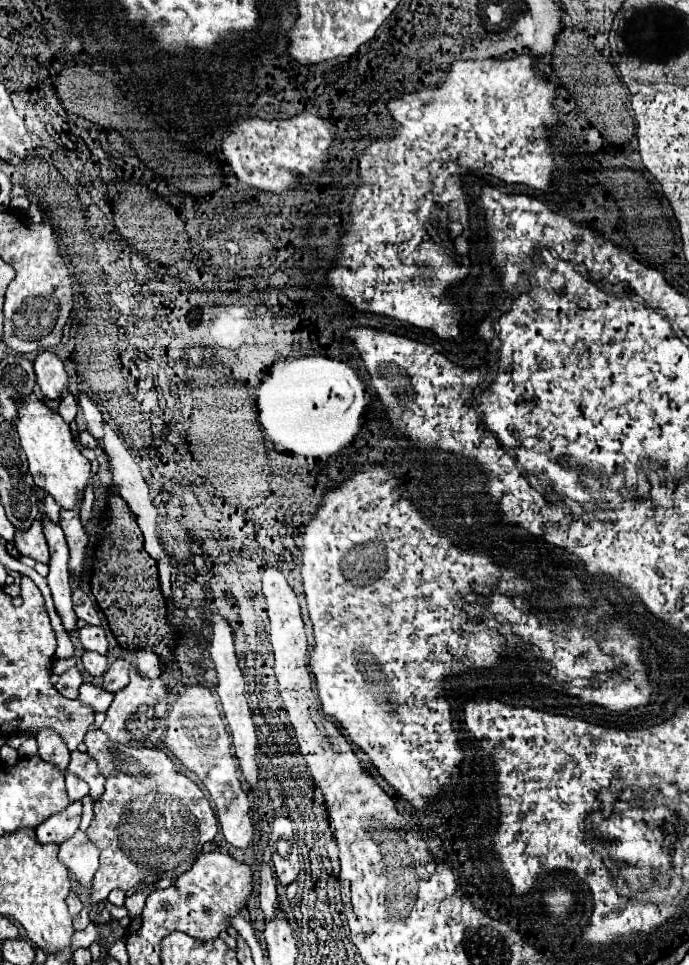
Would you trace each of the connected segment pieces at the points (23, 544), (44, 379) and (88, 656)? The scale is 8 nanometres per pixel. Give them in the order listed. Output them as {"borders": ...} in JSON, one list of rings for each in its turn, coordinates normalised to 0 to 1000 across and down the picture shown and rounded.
{"borders":[[[[49,539],[49,543],[38,549],[23,549],[23,558],[20,558],[20,566],[26,568],[26,572],[32,576],[44,576],[55,582],[70,582],[70,564],[67,558],[61,553],[61,541]]],[[[70,363],[58,365],[49,373],[49,385],[52,385],[61,408],[73,415],[84,415],[99,396],[99,388],[96,388],[87,371]]],[[[122,676],[119,678],[119,688],[122,688],[122,694],[136,701],[136,703],[145,703],[151,701],[151,696],[157,694],[157,686],[154,686],[154,680],[142,678],[142,676]]]]}

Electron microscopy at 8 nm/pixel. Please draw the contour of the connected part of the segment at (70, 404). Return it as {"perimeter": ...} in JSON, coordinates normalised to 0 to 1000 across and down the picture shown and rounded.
{"perimeter":[[[96,406],[96,408],[90,410],[87,421],[84,421],[84,429],[87,429],[96,437],[104,437],[104,435],[107,435],[107,431],[110,431],[110,412],[107,412],[102,406]]]}

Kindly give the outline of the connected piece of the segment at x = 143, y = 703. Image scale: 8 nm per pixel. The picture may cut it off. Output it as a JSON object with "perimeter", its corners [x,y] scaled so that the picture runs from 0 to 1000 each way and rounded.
{"perimeter":[[[197,692],[189,696],[189,709],[177,713],[177,717],[165,719],[165,727],[154,738],[154,746],[148,750],[151,761],[163,771],[183,771],[197,775],[226,775],[238,769],[238,742],[244,730],[244,715],[235,705],[209,705],[197,698]]]}

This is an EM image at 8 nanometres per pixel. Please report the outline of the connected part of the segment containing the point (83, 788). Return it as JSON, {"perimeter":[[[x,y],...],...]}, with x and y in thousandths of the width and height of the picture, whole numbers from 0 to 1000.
{"perimeter":[[[96,800],[96,819],[99,819],[102,831],[110,831],[110,829],[119,829],[128,823],[128,812],[122,808],[116,808],[113,804]]]}

